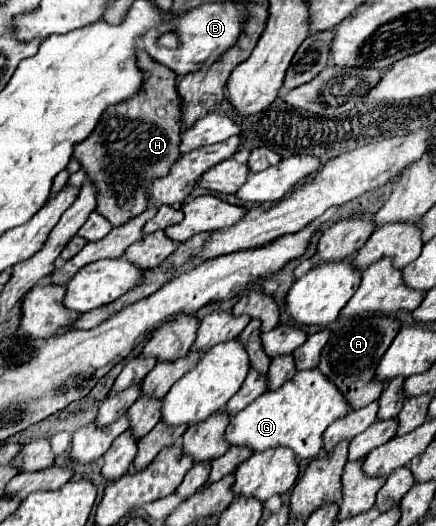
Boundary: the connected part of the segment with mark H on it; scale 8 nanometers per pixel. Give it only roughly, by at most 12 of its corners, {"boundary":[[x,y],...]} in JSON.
{"boundary":[[142,42],[146,80],[74,158],[120,226],[180,156],[176,74]]}

